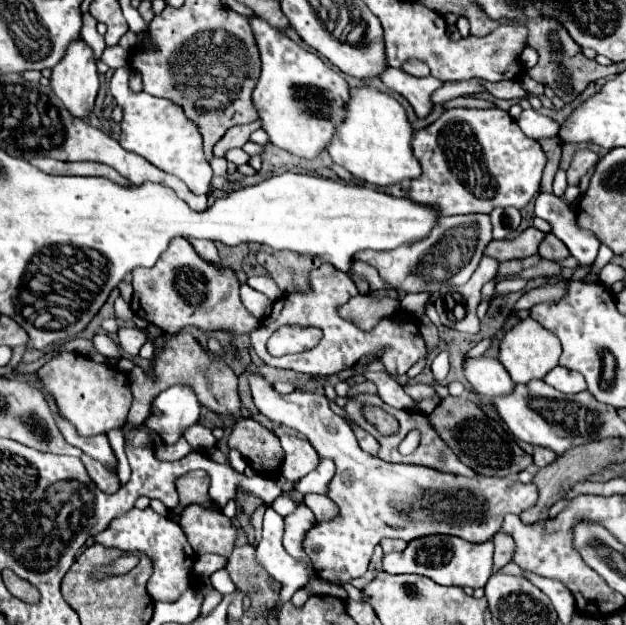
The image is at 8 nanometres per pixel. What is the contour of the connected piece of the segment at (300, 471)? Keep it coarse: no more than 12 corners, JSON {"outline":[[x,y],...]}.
{"outline":[[283,435],[281,471],[291,483],[315,469],[317,453],[305,439]]}

